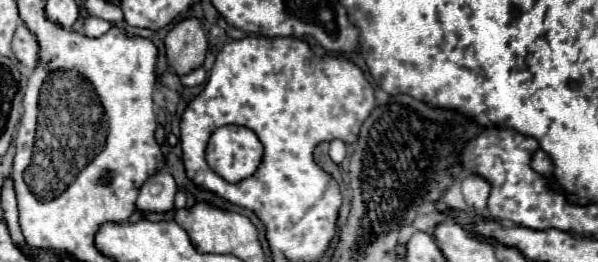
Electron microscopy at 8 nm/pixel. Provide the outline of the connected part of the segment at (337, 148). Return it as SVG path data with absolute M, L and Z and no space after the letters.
M333 140L333 142L331 142L331 148L329 148L329 156L331 156L331 160L333 160L335 164L343 162L343 158L347 156L347 146L345 146L345 142Z

